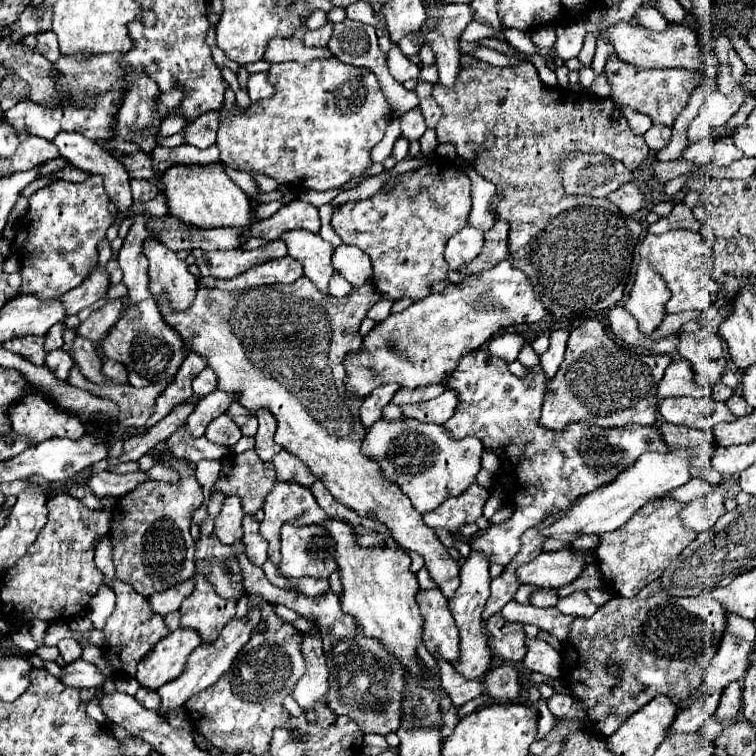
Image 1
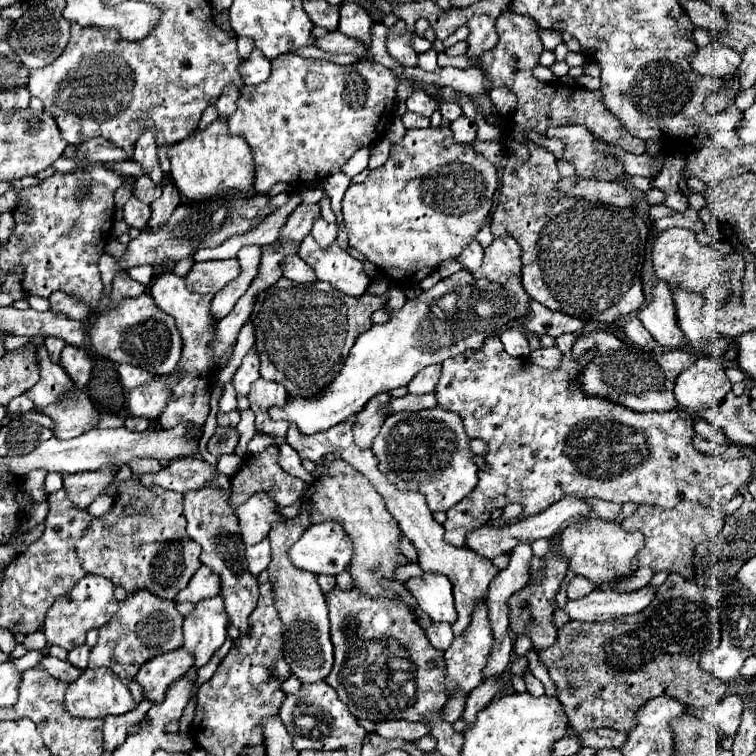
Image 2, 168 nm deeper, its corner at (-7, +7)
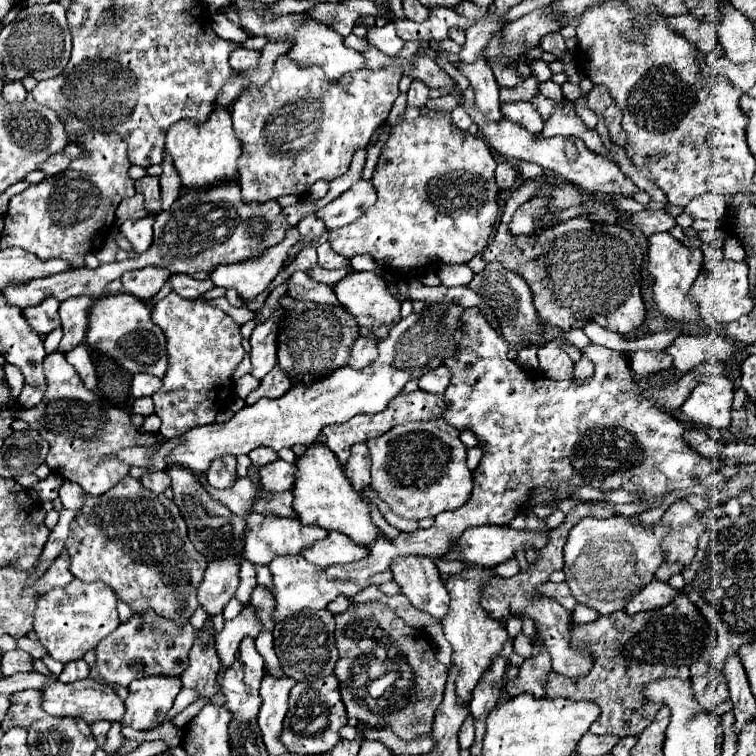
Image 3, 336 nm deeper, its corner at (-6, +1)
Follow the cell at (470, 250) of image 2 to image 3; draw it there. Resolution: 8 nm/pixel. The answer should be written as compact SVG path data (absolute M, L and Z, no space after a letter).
M467 264L461 266L443 266L441 270L437 270L437 278L441 280L441 286L467 286L467 282L471 282L473 272Z

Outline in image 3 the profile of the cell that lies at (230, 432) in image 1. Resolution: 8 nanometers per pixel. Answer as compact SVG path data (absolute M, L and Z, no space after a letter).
M233 456L215 460L215 464L211 464L211 468L207 470L207 484L211 484L213 488L219 488L219 490L231 488L235 484L235 480L237 480L237 470L235 470Z

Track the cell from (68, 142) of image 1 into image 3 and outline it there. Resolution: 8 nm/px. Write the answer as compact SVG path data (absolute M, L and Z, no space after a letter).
M145 216L137 222L127 220L119 230L131 242L133 252L145 252L153 242L153 216Z

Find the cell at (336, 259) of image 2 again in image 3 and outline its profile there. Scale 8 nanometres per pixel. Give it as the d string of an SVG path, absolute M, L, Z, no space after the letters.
M355 272L355 274L343 278L341 282L337 282L333 288L335 288L339 302L347 308L347 312L351 316L355 316L357 324L361 328L367 328L369 332L373 332L377 336L377 340L387 338L387 332L399 322L401 302L389 292L389 286L385 284L385 280L379 274L375 274L375 272Z

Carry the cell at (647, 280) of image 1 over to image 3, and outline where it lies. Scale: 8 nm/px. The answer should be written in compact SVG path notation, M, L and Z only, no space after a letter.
M711 332L697 338L689 338L685 334L667 348L667 354L673 356L673 366L677 370L689 372L703 362L727 362L735 356L737 350L739 342L723 338L719 332Z

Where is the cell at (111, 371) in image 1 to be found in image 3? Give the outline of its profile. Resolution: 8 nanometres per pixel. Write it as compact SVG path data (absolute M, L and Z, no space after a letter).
M137 374L133 378L133 384L131 384L131 392L135 398L141 398L141 396L153 396L159 388L163 386L163 382L151 374Z

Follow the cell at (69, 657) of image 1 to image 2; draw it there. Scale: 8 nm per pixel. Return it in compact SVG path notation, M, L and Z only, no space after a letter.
M80 644L80 646L76 646L74 650L70 650L70 654L68 654L68 662L74 664L76 668L80 668L80 670L86 670L88 654L90 654L90 648L88 648L86 644Z

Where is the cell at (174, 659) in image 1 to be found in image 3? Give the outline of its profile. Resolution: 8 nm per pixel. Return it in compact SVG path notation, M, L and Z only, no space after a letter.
M147 676L131 682L121 724L135 730L151 730L159 726L171 710L179 690L179 680L165 676Z

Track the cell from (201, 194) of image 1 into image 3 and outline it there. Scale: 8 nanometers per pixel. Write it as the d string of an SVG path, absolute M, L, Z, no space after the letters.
M217 106L211 116L203 122L179 120L167 130L165 150L173 156L173 164L181 176L185 188L209 188L221 182L229 182L237 174L237 160L241 152L239 138L231 126L231 112L229 108Z

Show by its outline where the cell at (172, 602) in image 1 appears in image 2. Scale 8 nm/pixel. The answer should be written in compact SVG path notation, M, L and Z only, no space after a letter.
M200 566L200 570L192 576L192 580L188 582L188 586L184 590L178 592L176 602L200 602L204 598L212 598L220 594L220 580L216 578L216 574L212 570L208 570L206 566Z

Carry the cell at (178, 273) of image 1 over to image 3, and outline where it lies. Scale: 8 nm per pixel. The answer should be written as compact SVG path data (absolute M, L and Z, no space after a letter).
M169 294L153 308L153 322L165 334L169 368L163 376L163 388L155 392L155 414L161 418L159 434L165 440L183 436L197 426L215 422L217 412L233 400L233 374L245 356L239 324L225 312L211 308L203 298L185 300Z

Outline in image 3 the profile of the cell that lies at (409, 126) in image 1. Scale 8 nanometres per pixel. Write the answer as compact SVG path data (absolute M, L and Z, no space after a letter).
M413 80L409 86L409 92L407 92L407 106L423 108L427 104L427 92L429 92L429 88L423 82Z

